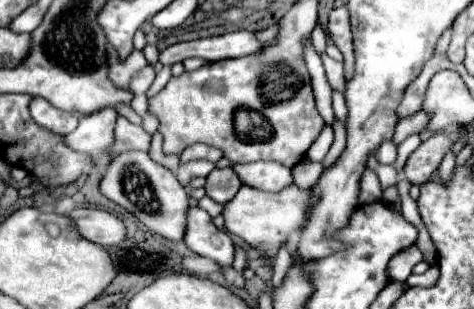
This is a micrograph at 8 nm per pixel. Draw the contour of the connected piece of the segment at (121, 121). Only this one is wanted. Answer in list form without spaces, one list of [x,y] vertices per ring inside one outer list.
[[[117,118],[117,126],[115,126],[115,142],[111,144],[109,152],[117,154],[117,152],[125,152],[125,150],[149,150],[149,142],[151,142],[151,134],[147,134],[141,126],[131,124],[125,118]]]

